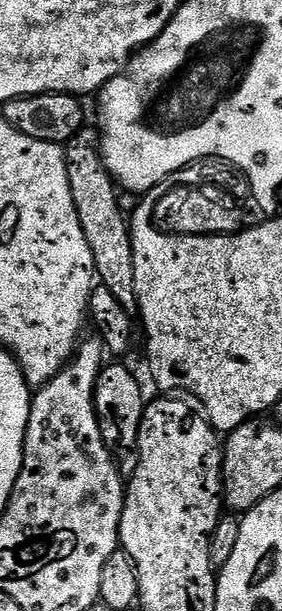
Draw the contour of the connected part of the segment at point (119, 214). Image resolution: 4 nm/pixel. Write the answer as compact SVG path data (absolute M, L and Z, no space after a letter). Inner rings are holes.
M84 126L79 129L78 134L68 140L63 148L63 157L65 158L65 170L69 174L69 190L73 194L73 206L77 206L77 218L81 222L81 230L85 233L85 242L89 242L89 250L93 250L93 262L95 263L95 275L101 281L102 287L109 290L109 294L113 294L113 298L117 298L117 302L121 302L121 306L127 312L132 314L138 313L139 299L137 298L137 290L135 289L135 271L133 270L133 242L131 241L131 226L129 223L128 213L123 213L123 208L119 205L120 189L117 187L115 180L109 174L109 170L105 166L103 156L99 153L99 133L94 127Z

